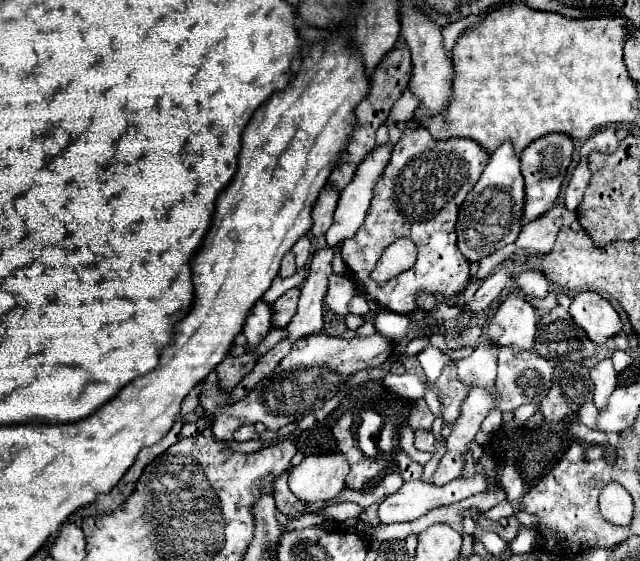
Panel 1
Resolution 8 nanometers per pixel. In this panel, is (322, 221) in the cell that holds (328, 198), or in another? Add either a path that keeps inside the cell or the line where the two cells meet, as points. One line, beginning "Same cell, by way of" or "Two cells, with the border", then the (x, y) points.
Same cell, by way of (322, 210)

